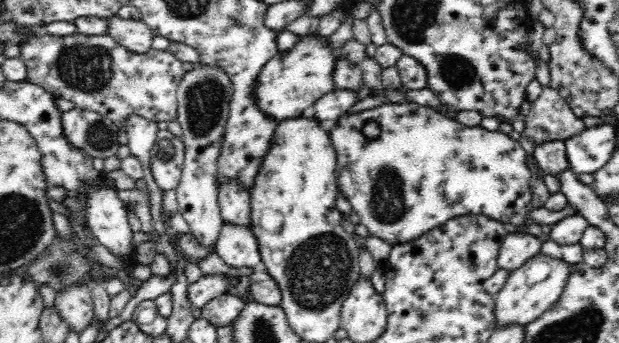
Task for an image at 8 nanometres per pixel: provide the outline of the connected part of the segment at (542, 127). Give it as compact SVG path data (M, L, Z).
M548 86L546 88L541 88L540 90L542 90L543 93L538 97L538 100L535 103L530 105L528 114L524 119L524 130L519 137L520 145L526 153L526 168L528 168L528 171L533 178L541 178L541 171L533 157L536 145L542 145L542 143L548 143L548 141L565 141L586 128L584 124L582 124L581 118L576 117L572 108L559 95L559 92L556 89Z

